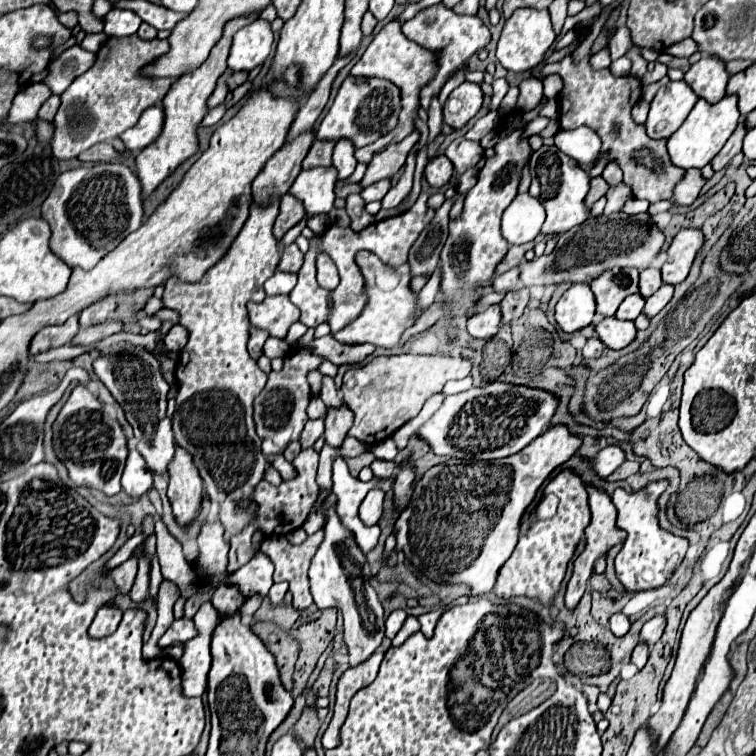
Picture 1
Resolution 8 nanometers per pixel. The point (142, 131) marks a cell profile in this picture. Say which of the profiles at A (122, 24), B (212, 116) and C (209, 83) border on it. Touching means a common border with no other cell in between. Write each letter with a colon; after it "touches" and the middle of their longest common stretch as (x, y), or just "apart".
A: apart
B: apart
C: touches (160, 130)

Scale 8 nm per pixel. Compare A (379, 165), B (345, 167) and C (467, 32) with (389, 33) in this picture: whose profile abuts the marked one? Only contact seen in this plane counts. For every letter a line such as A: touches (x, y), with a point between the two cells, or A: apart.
A: touches (390, 144)
B: touches (354, 156)
C: touches (411, 40)

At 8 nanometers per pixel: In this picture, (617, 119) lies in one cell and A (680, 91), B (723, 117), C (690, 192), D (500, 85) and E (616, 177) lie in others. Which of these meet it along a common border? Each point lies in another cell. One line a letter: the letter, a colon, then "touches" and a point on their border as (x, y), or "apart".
A: touches (649, 137)
B: touches (669, 158)
C: touches (676, 184)
D: apart
E: touches (619, 168)

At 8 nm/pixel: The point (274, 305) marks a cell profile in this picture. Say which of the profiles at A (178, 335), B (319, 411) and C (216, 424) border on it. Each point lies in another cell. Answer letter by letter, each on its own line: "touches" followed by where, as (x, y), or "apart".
A: apart
B: apart
C: touches (247, 308)

